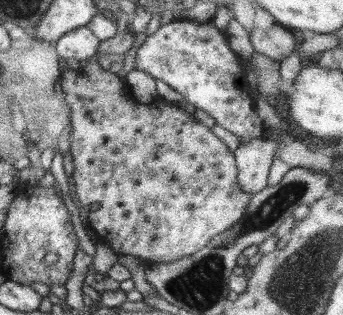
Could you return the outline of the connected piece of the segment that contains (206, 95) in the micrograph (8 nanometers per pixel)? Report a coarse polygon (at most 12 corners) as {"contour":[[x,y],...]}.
{"contour":[[212,22],[162,23],[136,69],[241,141],[266,127]]}

